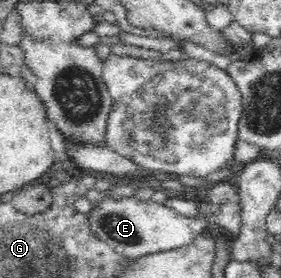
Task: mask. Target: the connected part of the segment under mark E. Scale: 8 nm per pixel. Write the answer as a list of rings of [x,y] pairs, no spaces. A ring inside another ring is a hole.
[[[133,195],[120,199],[105,197],[92,209],[90,225],[102,241],[130,261],[184,247],[208,226],[203,216],[189,218],[163,206],[159,198],[142,202]]]

